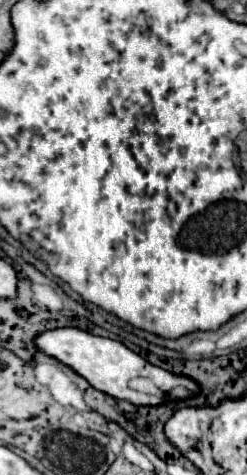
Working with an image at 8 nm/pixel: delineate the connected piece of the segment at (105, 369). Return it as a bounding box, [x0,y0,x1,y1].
[33,328,199,406]

